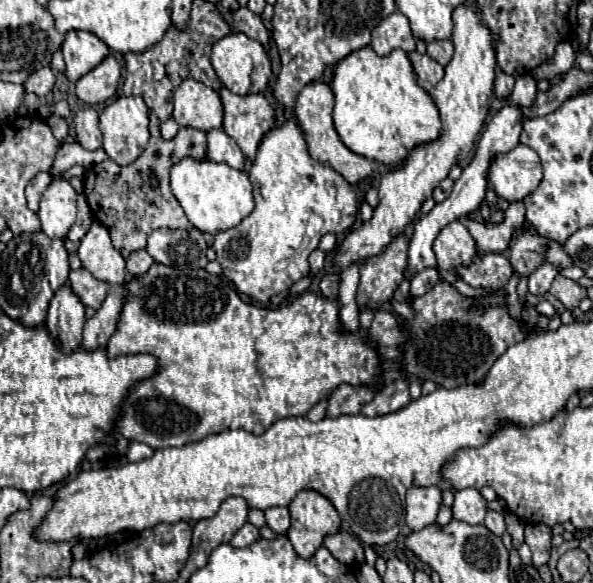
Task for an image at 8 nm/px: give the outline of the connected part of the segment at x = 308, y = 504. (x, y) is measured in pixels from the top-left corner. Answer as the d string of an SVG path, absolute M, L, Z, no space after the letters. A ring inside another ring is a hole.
M300 490L288 506L292 522L288 528L288 538L300 554L300 558L310 558L320 546L326 534L338 532L340 516L332 502L316 490Z

